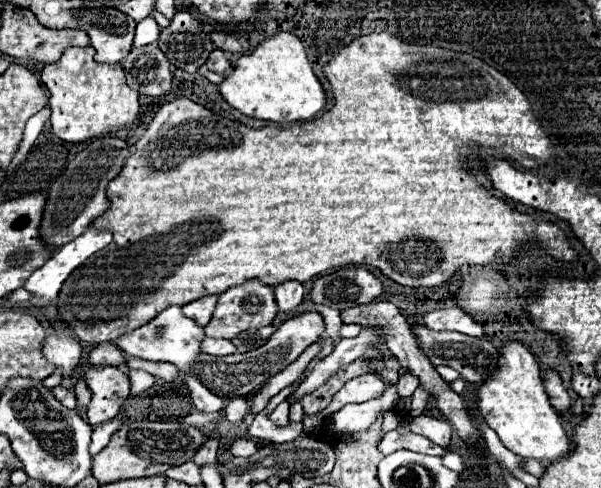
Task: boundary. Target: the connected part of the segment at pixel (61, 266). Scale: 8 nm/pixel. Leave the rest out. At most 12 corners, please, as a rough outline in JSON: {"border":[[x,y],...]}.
{"border":[[89,226],[29,276],[33,306],[55,300],[63,282],[113,234]]}

